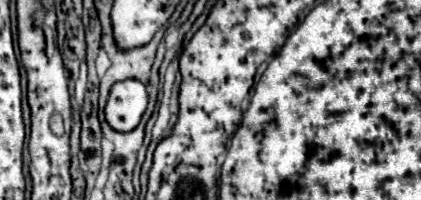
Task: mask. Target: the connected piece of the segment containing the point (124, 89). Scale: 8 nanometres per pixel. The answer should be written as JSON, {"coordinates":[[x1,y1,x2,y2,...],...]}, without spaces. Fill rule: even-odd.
{"coordinates":[[124,79,112,85,106,103,106,121,116,131,132,131,148,105,146,87,136,79]]}

